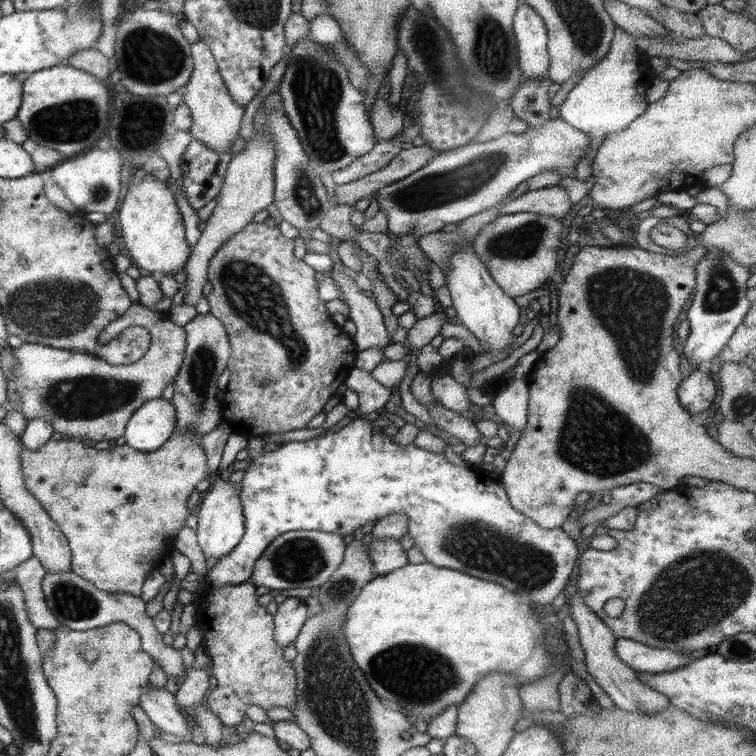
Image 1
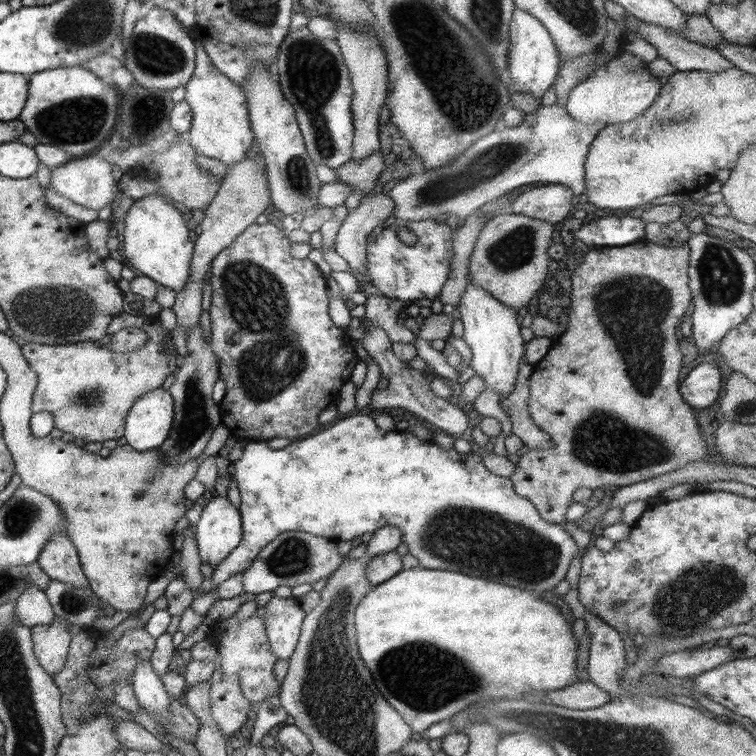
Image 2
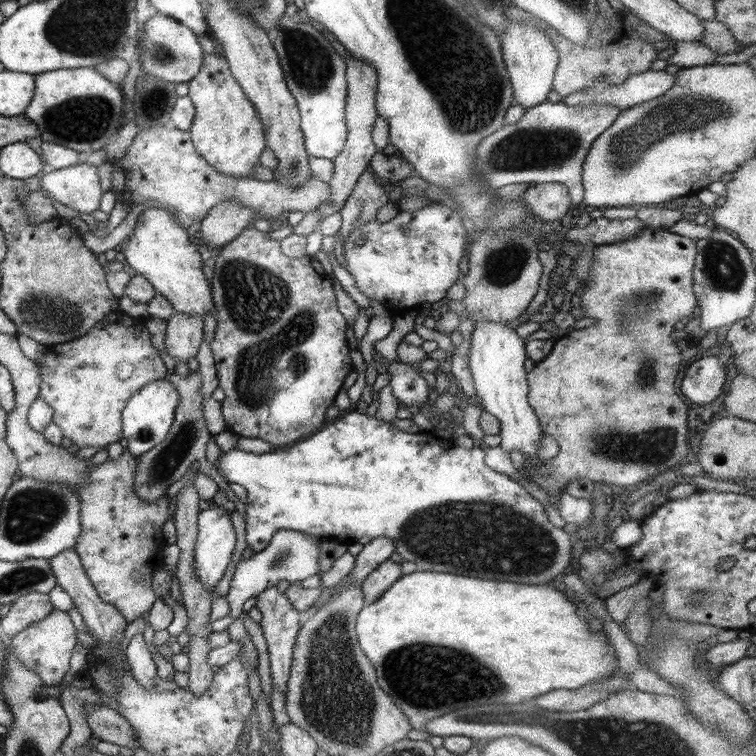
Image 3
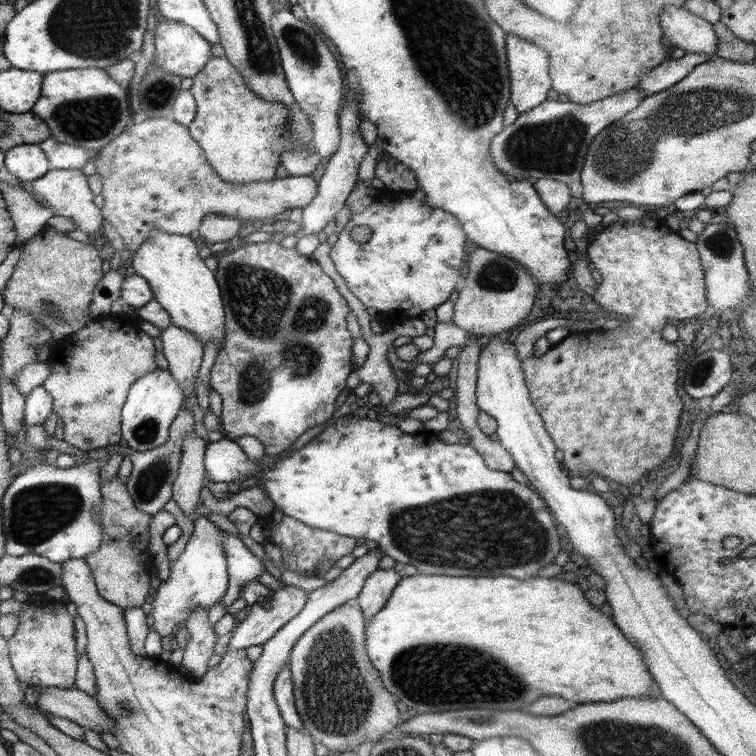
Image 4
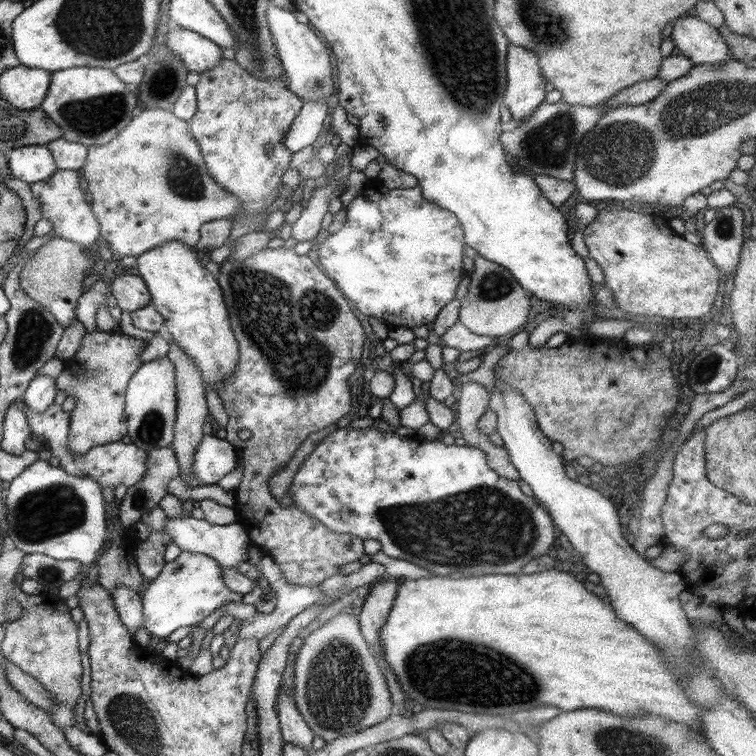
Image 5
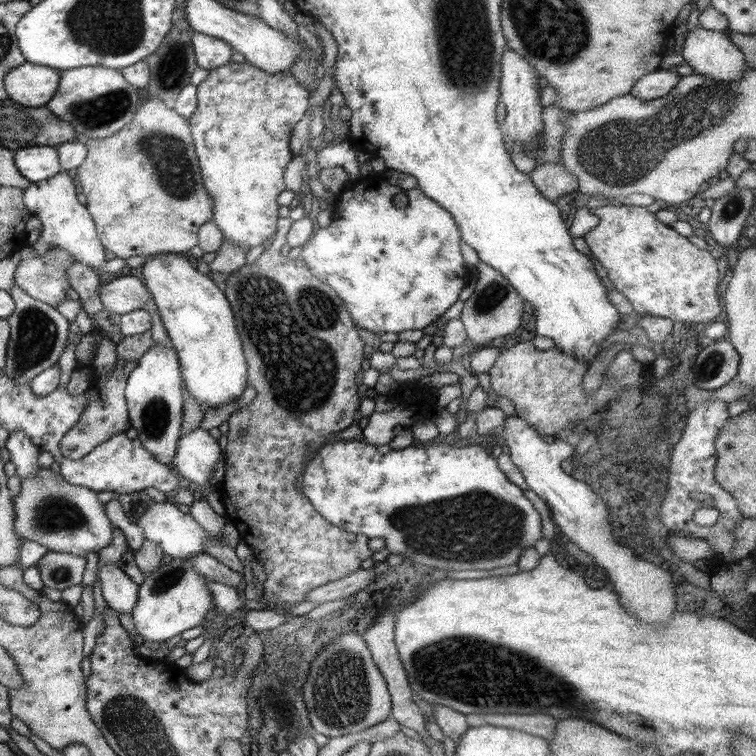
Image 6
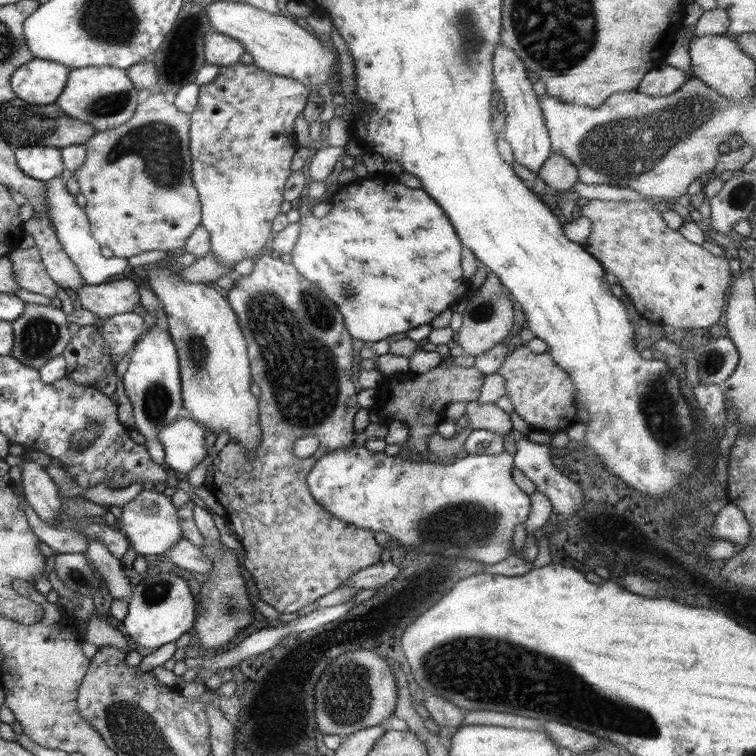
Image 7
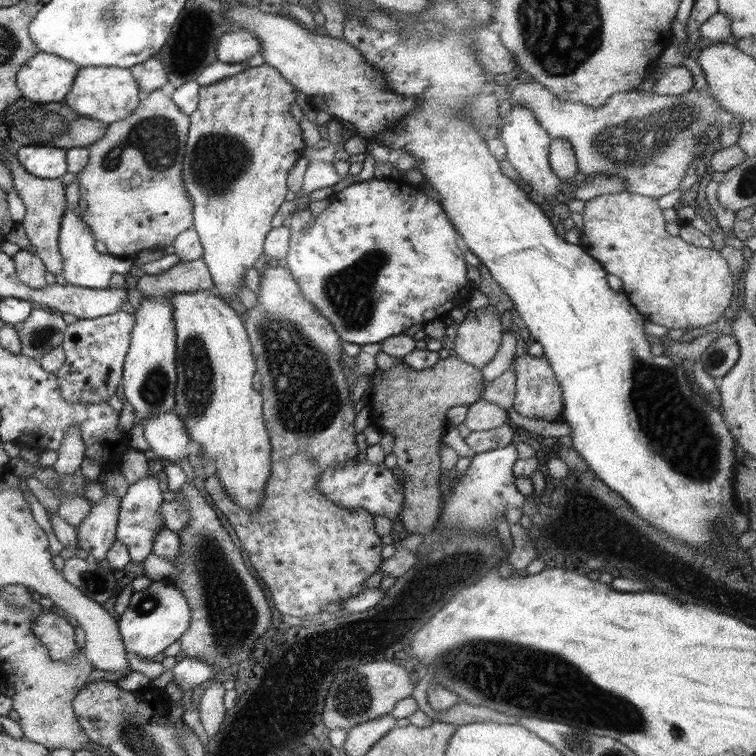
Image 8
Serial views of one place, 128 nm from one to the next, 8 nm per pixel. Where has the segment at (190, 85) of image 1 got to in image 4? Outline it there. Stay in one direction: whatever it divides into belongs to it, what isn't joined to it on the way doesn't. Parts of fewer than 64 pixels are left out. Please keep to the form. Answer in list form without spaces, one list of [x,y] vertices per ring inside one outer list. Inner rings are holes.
[[[225,55],[211,57],[205,66],[192,78],[190,93],[196,104],[196,114],[193,121],[186,127],[191,138],[197,142],[204,152],[208,165],[217,173],[223,182],[231,184],[247,184],[275,179],[275,168],[279,166],[279,154],[285,151],[283,124],[290,110],[275,101],[265,101],[247,89],[243,77],[233,69]]]

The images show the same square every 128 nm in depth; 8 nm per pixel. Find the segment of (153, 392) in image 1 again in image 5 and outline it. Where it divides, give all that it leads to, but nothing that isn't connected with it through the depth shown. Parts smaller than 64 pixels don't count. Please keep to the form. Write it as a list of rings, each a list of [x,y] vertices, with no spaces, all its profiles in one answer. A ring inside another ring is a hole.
[[[95,330],[93,333],[85,332],[81,344],[75,354],[68,360],[62,360],[63,373],[54,379],[56,391],[63,390],[67,397],[73,397],[75,406],[69,414],[67,449],[71,455],[83,455],[93,450],[99,450],[102,444],[117,443],[125,436],[127,423],[125,422],[124,395],[126,387],[133,373],[142,365],[139,361],[140,342],[117,330],[102,332]]]

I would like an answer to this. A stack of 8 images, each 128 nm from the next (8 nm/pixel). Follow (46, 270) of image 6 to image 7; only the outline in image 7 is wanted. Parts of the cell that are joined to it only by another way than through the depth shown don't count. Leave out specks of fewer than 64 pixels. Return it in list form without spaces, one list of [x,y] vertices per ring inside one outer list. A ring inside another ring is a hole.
[[[15,248],[6,257],[13,265],[13,279],[21,290],[40,294],[47,300],[56,297],[57,284],[49,278],[37,248]]]

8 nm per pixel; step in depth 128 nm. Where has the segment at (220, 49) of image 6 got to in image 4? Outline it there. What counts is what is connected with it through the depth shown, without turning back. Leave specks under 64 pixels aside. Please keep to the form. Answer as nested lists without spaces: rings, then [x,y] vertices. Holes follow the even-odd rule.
[[[160,19],[153,35],[153,63],[163,72],[193,78],[211,55],[211,44],[187,25]]]

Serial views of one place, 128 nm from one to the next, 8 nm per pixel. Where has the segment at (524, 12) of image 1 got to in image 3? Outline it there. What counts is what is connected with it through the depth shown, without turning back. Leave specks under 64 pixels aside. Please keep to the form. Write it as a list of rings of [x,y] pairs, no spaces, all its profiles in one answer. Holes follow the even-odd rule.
[[[509,22],[499,36],[499,47],[512,88],[513,104],[528,109],[545,102],[558,63],[557,50],[549,36],[531,22]]]

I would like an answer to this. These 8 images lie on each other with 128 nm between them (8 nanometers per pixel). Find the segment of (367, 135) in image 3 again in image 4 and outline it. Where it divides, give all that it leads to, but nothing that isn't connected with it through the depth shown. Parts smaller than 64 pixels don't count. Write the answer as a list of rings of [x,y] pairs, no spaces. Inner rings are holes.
[[[348,88],[342,108],[343,111],[338,116],[340,130],[339,147],[337,147],[335,153],[327,159],[327,165],[317,184],[315,197],[311,199],[311,202],[307,204],[306,207],[302,208],[301,220],[298,222],[301,229],[294,233],[298,239],[301,238],[301,236],[305,236],[305,234],[318,233],[320,230],[323,230],[325,224],[332,220],[335,214],[343,208],[345,199],[359,181],[357,179],[359,163],[363,156],[365,156],[365,152],[367,152],[369,146],[363,142],[360,135],[359,122],[363,118],[358,112],[357,97],[359,96],[353,94],[353,90],[349,90]],[[353,99],[355,99],[355,102],[353,102]]]

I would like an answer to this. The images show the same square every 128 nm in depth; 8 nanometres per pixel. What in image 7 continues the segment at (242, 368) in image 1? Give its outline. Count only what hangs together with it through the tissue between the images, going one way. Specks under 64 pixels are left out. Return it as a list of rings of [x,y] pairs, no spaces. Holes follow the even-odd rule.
[[[269,255],[258,256],[254,258],[253,270],[235,280],[233,286],[227,292],[227,302],[231,307],[231,310],[235,313],[239,329],[241,330],[243,339],[246,343],[246,356],[250,365],[250,378],[259,389],[261,389],[261,395],[257,402],[257,409],[259,409],[259,418],[257,418],[257,425],[261,429],[261,440],[259,440],[259,446],[251,454],[247,455],[243,446],[235,444],[233,440],[227,442],[227,444],[217,452],[217,456],[213,458],[211,465],[213,467],[212,484],[209,487],[210,492],[215,497],[215,500],[221,504],[224,509],[225,516],[233,526],[235,534],[237,534],[236,541],[241,544],[241,548],[245,550],[245,557],[241,564],[246,573],[251,574],[255,578],[257,590],[261,595],[261,601],[269,605],[271,608],[283,615],[295,612],[300,608],[307,606],[308,604],[314,604],[318,598],[328,594],[335,588],[339,587],[339,584],[343,584],[349,576],[353,576],[355,572],[359,572],[361,568],[367,568],[371,564],[379,562],[379,556],[383,552],[385,546],[379,545],[373,539],[373,531],[369,529],[361,529],[361,527],[355,527],[353,524],[344,523],[339,519],[333,517],[325,509],[321,508],[319,504],[313,500],[309,489],[307,489],[307,483],[305,478],[316,464],[316,461],[327,454],[336,451],[349,451],[351,446],[354,446],[353,435],[353,416],[355,412],[359,410],[359,405],[356,402],[356,395],[359,390],[355,390],[355,384],[353,384],[353,378],[351,378],[351,359],[353,355],[352,339],[347,335],[344,328],[343,318],[337,314],[337,308],[335,304],[315,286],[311,284],[309,280],[305,280],[303,276],[295,270],[295,266],[291,263],[284,263],[279,258],[273,258]],[[313,435],[317,437],[318,447],[317,452],[309,458],[301,460],[297,456],[293,456],[291,452],[293,448],[293,442],[300,436]]]

